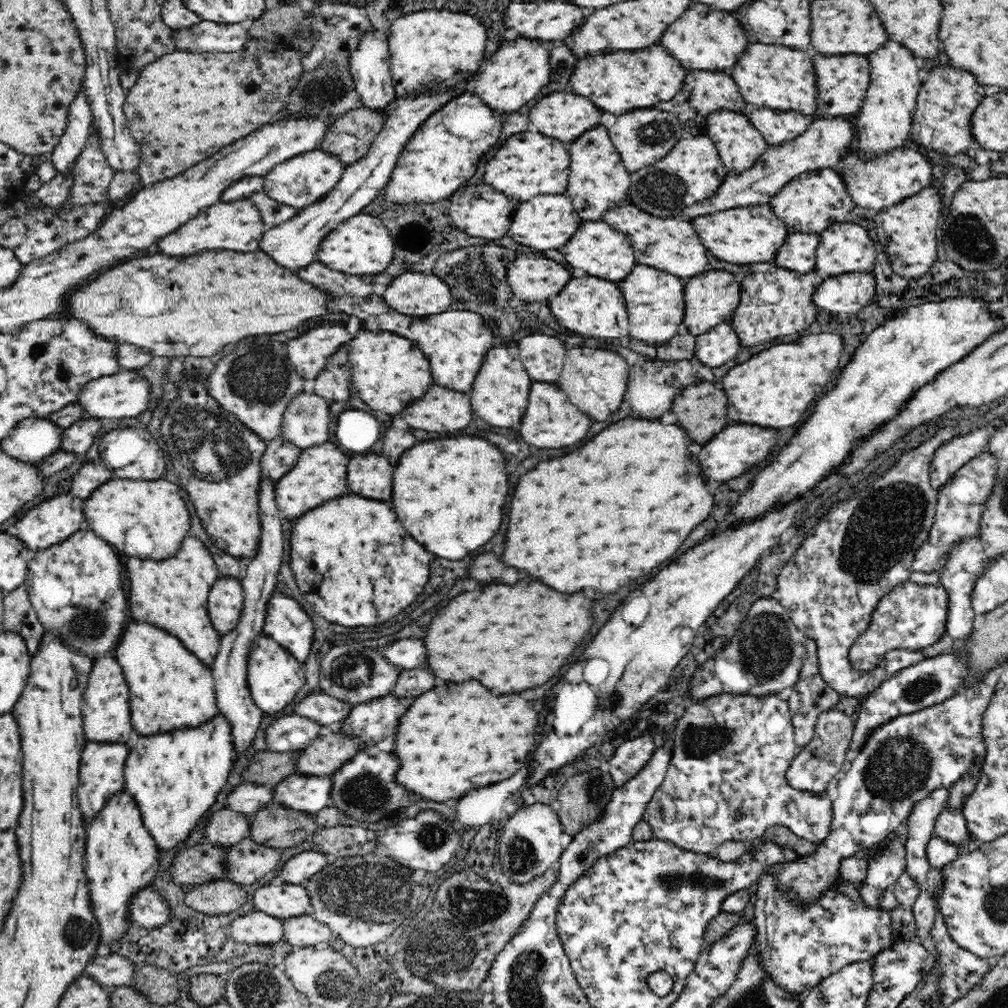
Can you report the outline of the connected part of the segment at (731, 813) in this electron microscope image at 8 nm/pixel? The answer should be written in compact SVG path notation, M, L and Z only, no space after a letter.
M722 693L705 698L686 708L683 716L678 718L676 726L671 730L671 736L673 739L673 749L671 750L671 759L665 779L660 788L656 789L652 800L648 802L642 818L652 827L653 839L672 842L675 846L686 851L714 855L716 848L724 842L738 840L752 844L754 840L761 838L768 828L774 828L774 826L786 826L798 838L816 844L822 843L830 835L833 824L833 801L830 800L826 791L820 792L820 794L798 791L789 785L785 777L790 763L802 750L802 747L798 747L795 743L795 730L791 722L791 712L785 694L770 693L769 696L755 697L752 695Z

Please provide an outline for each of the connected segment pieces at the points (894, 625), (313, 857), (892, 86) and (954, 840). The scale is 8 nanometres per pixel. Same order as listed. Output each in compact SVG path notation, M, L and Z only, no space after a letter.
M909 579L900 582L878 602L870 616L870 624L848 650L850 665L859 672L870 672L876 670L891 651L919 651L928 648L946 633L948 610L949 594L940 582L932 586L920 586Z
M314 850L302 852L286 862L280 876L284 878L284 883L302 885L330 862L331 858L322 852Z
M888 42L884 48L870 54L868 60L872 80L866 91L866 98L863 99L862 108L852 118L856 128L855 146L865 154L880 155L910 144L911 124L921 89L918 80L920 61L898 42Z
M944 809L937 816L933 834L941 842L958 845L963 852L975 848L974 839L970 836L962 810Z

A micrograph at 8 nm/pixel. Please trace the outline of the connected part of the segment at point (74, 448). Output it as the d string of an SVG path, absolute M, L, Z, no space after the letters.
M80 418L75 424L63 430L59 450L75 455L88 452L100 428L102 428L102 420Z

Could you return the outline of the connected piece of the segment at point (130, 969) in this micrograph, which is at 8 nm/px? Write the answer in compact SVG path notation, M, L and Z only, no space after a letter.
M119 954L94 956L85 967L90 978L103 987L130 986L134 980L134 967L130 959Z

